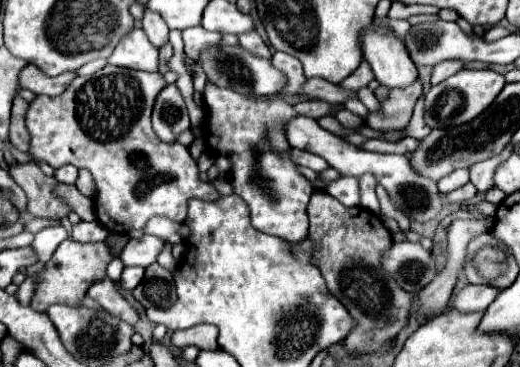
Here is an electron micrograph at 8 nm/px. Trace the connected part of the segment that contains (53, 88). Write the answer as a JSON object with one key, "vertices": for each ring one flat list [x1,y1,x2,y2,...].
{"vertices":[[25,65,25,69,21,71,21,77,19,77,19,89,29,89,35,95,53,97,53,95,61,95,75,77,77,77,75,73,63,73,57,77,47,77,35,65]]}

